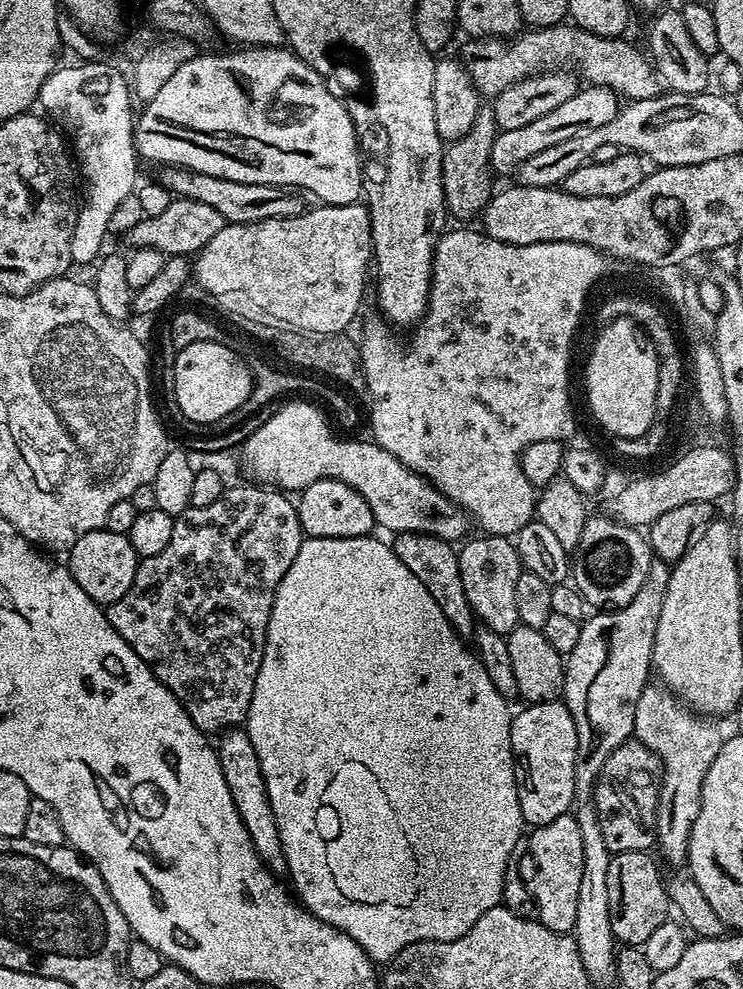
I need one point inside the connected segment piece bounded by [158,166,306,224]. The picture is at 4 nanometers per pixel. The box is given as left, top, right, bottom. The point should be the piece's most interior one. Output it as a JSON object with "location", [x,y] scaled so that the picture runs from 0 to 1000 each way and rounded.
{"location":[322,204]}

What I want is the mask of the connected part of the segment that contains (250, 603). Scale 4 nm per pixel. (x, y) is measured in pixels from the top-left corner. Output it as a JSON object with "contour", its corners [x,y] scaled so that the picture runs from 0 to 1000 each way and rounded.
{"contour":[[[339,487],[327,488],[319,493],[303,492],[299,504],[293,504],[293,508],[283,508],[283,512],[271,514],[253,514],[246,520],[236,523],[234,541],[229,543],[223,556],[218,556],[218,560],[192,563],[183,571],[180,588],[175,588],[175,597],[170,597],[170,601],[164,601],[164,605],[159,605],[159,609],[144,612],[143,615],[148,633],[153,633],[156,640],[176,653],[180,661],[186,661],[186,665],[191,665],[191,669],[199,671],[213,686],[213,690],[222,692],[236,702],[240,710],[256,722],[261,734],[266,734],[266,738],[276,742],[295,742],[308,734],[323,734],[332,729],[336,706],[342,702],[342,690],[347,686],[347,677],[353,673],[355,650],[371,598],[385,576],[390,576],[390,568],[396,568],[405,548],[412,545],[398,519],[397,509],[381,496],[365,491],[346,491]]]}

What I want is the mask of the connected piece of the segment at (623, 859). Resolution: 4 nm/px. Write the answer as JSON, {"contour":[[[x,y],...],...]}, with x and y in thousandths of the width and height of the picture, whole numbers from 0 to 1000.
{"contour":[[[832,861],[825,865],[821,872],[821,881],[816,884],[816,897],[818,897],[821,903],[821,936],[824,937],[824,943],[828,944],[830,951],[840,957],[865,957],[869,952],[869,948],[875,948],[875,944],[880,944],[880,940],[886,940],[886,936],[891,936],[895,930],[902,926],[902,911],[899,908],[899,899],[896,897],[895,887],[888,887],[888,878],[876,870],[876,865],[872,861]]]}

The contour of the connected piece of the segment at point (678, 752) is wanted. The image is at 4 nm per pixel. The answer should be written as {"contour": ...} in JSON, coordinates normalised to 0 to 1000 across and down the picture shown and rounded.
{"contour":[[[887,690],[872,691],[864,706],[859,706],[859,714],[853,714],[851,744],[873,756],[891,774],[883,807],[883,853],[904,874],[919,875],[925,871],[929,839],[942,818],[945,791],[977,747],[964,732],[968,731],[962,727],[942,723]]]}

